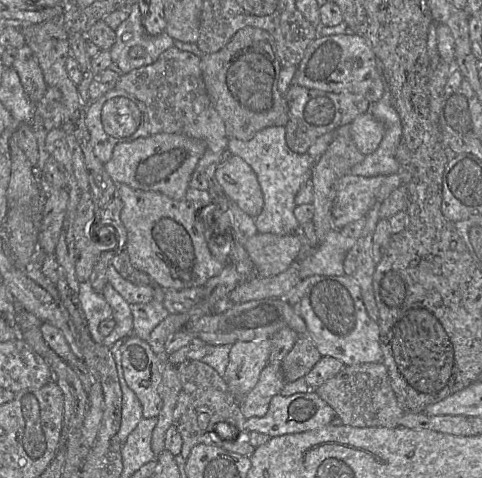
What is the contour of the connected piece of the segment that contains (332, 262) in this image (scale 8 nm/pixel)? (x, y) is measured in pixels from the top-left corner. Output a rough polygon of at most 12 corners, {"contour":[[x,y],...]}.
{"contour":[[333,228],[298,261],[300,279],[343,276],[356,240]]}

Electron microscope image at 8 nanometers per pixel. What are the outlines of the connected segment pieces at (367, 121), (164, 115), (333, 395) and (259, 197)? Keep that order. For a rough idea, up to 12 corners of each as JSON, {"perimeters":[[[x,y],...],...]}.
{"perimeters":[[[371,112],[350,124],[358,150],[372,154],[384,136],[384,125]],[[172,46],[113,88],[144,104],[149,135],[206,143],[189,188],[227,151],[200,58]],[[382,361],[315,390],[345,425],[395,428],[405,413]],[[229,155],[215,172],[225,195],[257,217],[263,193],[252,168]]]}

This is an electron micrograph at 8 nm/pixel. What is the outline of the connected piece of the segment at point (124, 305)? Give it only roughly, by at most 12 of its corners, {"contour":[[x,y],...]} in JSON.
{"contour":[[108,282],[102,292],[112,310],[111,347],[133,334],[130,304]]}

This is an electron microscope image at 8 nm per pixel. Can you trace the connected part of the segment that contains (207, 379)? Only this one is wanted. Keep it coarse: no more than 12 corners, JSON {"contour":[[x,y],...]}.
{"contour":[[177,366],[173,423],[198,444],[250,457],[245,417],[215,369]]}

